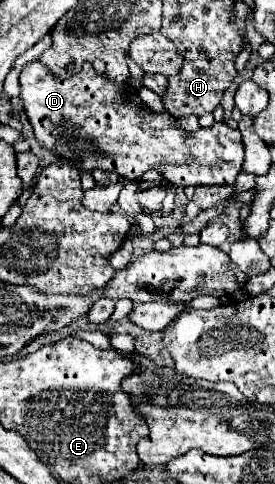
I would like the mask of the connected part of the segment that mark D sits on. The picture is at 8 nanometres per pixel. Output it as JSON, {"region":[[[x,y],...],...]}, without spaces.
{"region":[[[29,62],[23,66],[21,76],[21,100],[25,104],[25,112],[33,126],[35,138],[41,146],[51,150],[61,160],[73,164],[79,172],[117,172],[127,180],[137,180],[147,170],[157,170],[169,184],[175,188],[199,186],[199,184],[233,184],[243,164],[243,142],[237,130],[229,128],[225,122],[215,122],[209,128],[197,132],[185,132],[177,118],[169,112],[151,112],[141,100],[133,86],[127,82],[119,84],[107,80],[105,74],[97,74],[91,62],[83,64],[83,74],[75,78],[55,78],[51,70],[41,62]]]}

